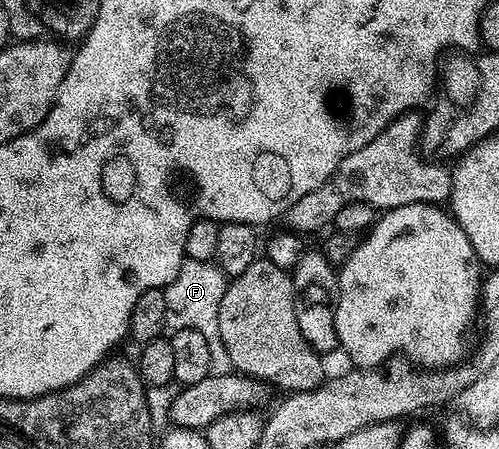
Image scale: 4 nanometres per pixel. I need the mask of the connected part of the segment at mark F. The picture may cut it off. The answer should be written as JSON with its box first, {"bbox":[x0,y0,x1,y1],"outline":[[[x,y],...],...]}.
{"bbox":[164,259,227,365],"outline":[[[185,259],[172,283],[164,289],[166,298],[166,326],[171,331],[178,329],[198,330],[206,338],[210,349],[210,362],[219,365],[225,347],[218,334],[217,314],[220,312],[222,295],[227,288],[227,279],[215,263]]]}

